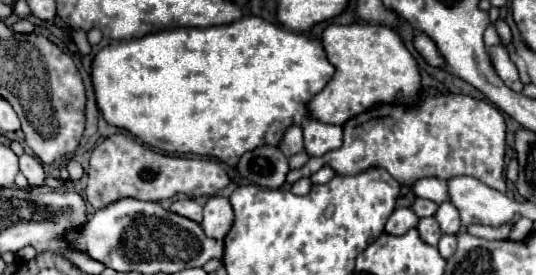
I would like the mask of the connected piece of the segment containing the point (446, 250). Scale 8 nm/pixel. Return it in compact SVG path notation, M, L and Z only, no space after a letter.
M442 234L440 244L438 244L438 250L440 250L440 254L442 254L444 258L450 258L450 256L454 254L454 250L456 250L456 236L452 236L452 234Z

